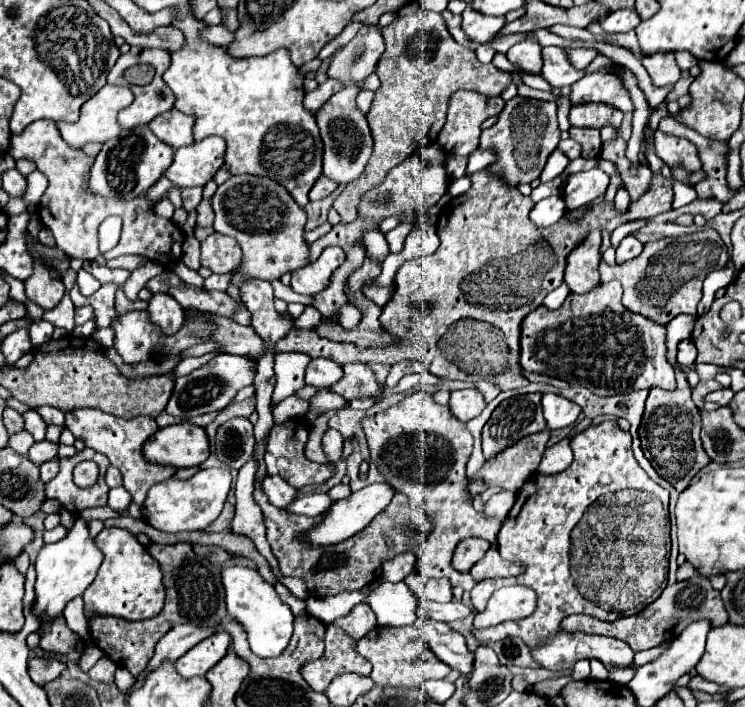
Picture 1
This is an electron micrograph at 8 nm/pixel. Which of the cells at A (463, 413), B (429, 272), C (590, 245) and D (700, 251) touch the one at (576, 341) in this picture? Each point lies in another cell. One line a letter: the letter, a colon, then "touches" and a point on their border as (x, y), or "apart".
A: apart
B: touches (519, 335)
C: touches (585, 293)
D: touches (631, 310)

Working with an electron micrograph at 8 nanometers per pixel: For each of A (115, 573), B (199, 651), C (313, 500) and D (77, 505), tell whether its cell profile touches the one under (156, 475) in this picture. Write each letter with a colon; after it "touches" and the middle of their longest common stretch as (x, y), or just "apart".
A: apart
B: apart
C: apart
D: touches (100, 452)

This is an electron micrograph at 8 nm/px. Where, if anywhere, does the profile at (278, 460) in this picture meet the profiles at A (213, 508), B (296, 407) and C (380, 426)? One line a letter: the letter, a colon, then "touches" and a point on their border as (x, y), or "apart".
A: apart
B: touches (289, 421)
C: apart

